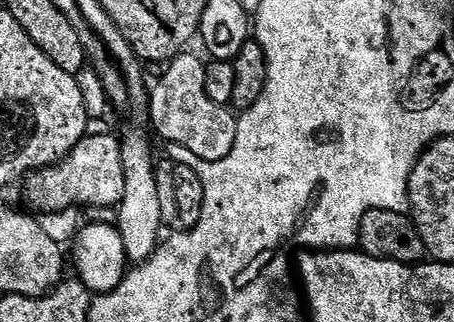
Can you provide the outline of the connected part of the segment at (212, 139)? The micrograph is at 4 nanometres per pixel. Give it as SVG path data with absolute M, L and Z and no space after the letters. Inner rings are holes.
M185 51L167 62L165 69L168 70L150 89L147 105L152 116L151 128L154 133L156 128L155 136L160 136L168 145L186 147L186 151L194 151L194 155L203 161L221 161L234 151L238 117L229 106L214 103L214 99L206 95L206 61L200 57L195 57L192 51Z

